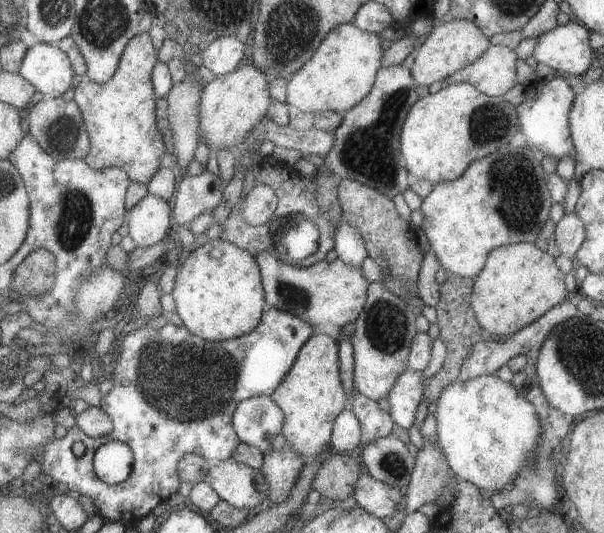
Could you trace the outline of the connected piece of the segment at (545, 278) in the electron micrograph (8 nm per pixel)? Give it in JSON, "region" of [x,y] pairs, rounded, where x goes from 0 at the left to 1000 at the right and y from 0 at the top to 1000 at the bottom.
{"region":[[[869,454],[815,467],[800,505],[786,520],[778,553],[778,574],[795,614],[833,636],[945,557],[932,529],[934,512],[922,503],[916,486],[886,458]]]}

